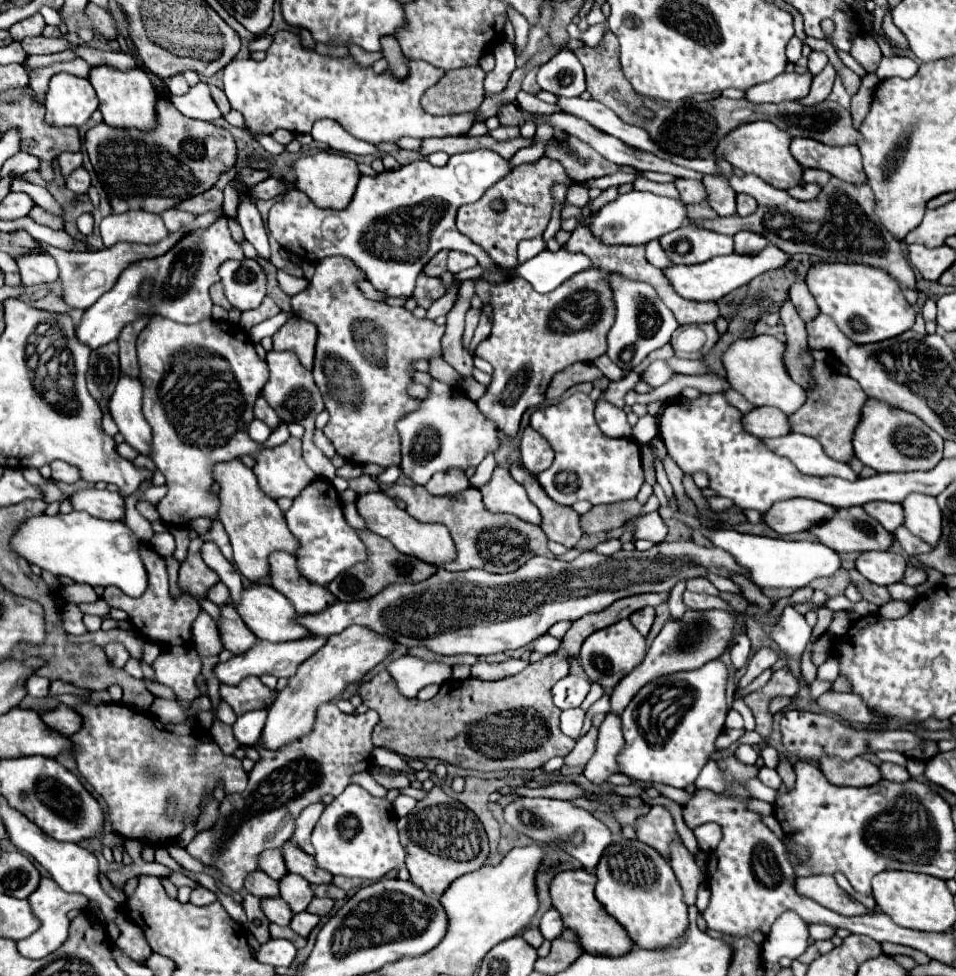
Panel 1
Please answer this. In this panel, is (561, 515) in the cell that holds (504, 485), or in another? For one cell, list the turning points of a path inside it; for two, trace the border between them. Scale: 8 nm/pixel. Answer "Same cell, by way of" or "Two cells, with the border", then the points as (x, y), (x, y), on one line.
Two cells, with the border (510, 471), (511, 476), (525, 488), (531, 502), (534, 502), (541, 511), (542, 524), (540, 526)

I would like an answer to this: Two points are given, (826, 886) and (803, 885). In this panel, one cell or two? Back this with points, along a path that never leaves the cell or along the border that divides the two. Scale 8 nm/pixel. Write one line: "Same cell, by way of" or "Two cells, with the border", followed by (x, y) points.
Same cell, by way of (815, 890)

